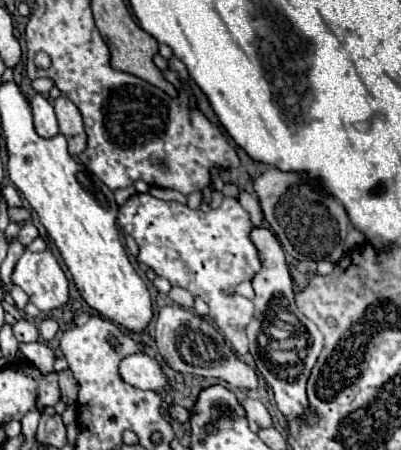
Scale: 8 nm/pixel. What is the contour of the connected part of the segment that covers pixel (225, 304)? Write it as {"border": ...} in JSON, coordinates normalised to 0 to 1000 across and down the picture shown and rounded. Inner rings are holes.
{"border":[[[334,431],[309,458],[299,458],[294,498],[304,502],[304,511],[314,520],[324,520],[339,533],[339,542],[349,551],[344,578],[359,582],[364,591],[374,591],[394,613],[409,613],[429,636],[454,636],[469,649],[499,658],[519,676],[524,702],[534,711],[534,720],[549,729],[549,738],[564,747],[564,756],[574,756],[574,764],[584,769],[584,778],[594,787],[613,787],[618,782],[613,724],[623,720],[623,707],[633,698],[633,676],[628,676],[628,667],[589,653],[589,636],[603,622],[623,622],[643,604],[648,578],[643,578],[633,542],[618,529],[623,498],[628,498],[623,480],[599,458],[599,449],[589,440],[559,440],[544,462],[534,462],[524,471],[504,471],[499,462],[474,467],[469,458],[459,458],[449,449],[394,444],[374,431]]]}

